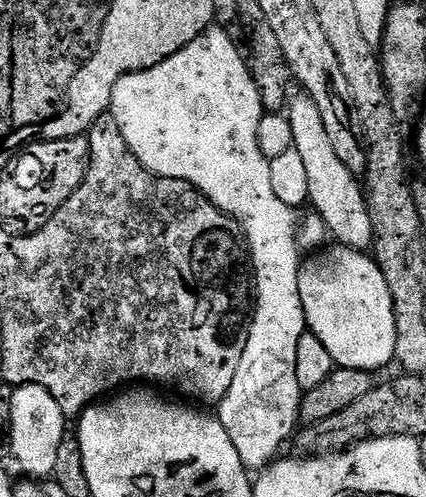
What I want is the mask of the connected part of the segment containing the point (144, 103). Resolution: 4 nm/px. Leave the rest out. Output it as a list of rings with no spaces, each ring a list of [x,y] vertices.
[[[211,26],[188,46],[184,46],[184,50],[172,54],[172,58],[168,58],[143,72],[133,72],[127,76],[121,76],[112,90],[109,111],[112,113],[114,121],[120,126],[120,134],[124,134],[124,142],[128,142],[132,154],[136,154],[138,161],[149,172],[153,172],[155,176],[183,180],[193,188],[200,189],[221,212],[228,213],[241,226],[242,233],[246,235],[246,242],[250,245],[256,303],[252,308],[250,333],[246,339],[244,354],[240,358],[240,366],[236,366],[236,378],[232,378],[232,386],[228,386],[228,394],[223,398],[221,404],[217,405],[216,416],[217,419],[221,420],[224,430],[228,430],[228,438],[232,438],[232,446],[236,446],[236,454],[240,454],[243,466],[247,470],[262,468],[281,450],[282,443],[290,435],[291,439],[296,432],[294,424],[296,425],[299,421],[298,407],[302,404],[302,393],[304,391],[300,382],[296,382],[296,346],[300,346],[300,338],[307,335],[308,329],[304,306],[300,302],[300,290],[298,289],[298,270],[300,267],[300,255],[298,256],[298,254],[300,254],[300,247],[296,233],[299,228],[300,216],[295,209],[284,206],[284,202],[280,202],[280,198],[276,198],[276,194],[272,191],[270,161],[266,159],[266,155],[262,153],[258,145],[258,127],[264,115],[264,109],[260,102],[260,90],[256,90],[256,82],[252,82],[252,74],[248,74],[248,66],[244,62],[239,45],[234,44],[232,38],[228,38],[228,34],[223,28]]]

